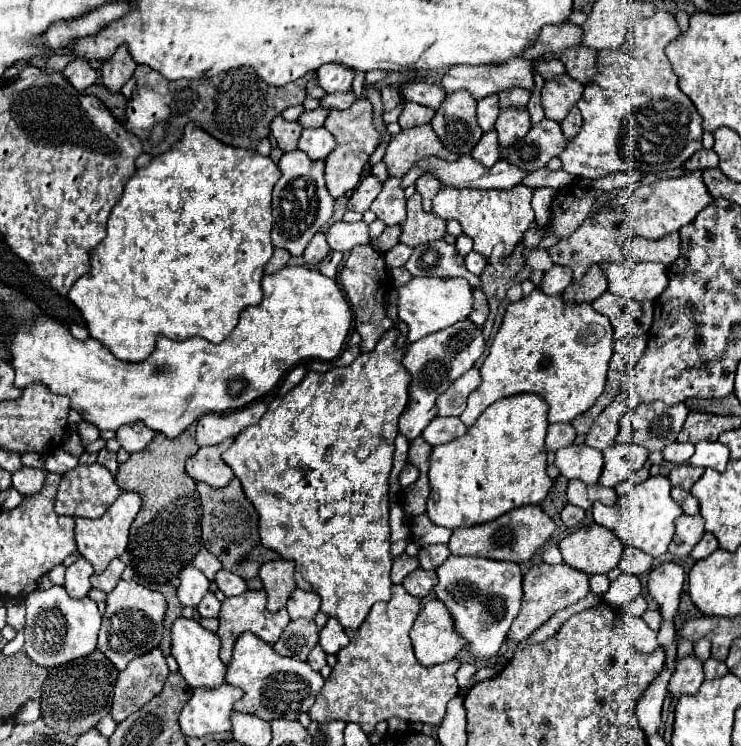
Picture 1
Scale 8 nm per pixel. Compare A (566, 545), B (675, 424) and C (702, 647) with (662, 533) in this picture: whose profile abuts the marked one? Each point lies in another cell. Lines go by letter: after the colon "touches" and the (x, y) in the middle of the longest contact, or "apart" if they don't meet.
A: touches (610, 531)
B: apart
C: apart

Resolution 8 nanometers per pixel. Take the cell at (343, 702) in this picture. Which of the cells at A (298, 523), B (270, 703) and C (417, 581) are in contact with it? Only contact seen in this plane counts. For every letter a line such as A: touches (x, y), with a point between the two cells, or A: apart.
A: touches (370, 610)
B: touches (316, 696)
C: touches (408, 592)

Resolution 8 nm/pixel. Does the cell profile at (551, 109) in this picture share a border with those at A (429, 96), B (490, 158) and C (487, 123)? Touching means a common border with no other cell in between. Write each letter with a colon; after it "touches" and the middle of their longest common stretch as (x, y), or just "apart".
A: apart
B: apart
C: apart

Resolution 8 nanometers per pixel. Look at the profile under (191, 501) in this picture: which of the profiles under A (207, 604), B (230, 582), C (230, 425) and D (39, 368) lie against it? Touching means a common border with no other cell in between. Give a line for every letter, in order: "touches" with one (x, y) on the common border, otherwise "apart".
A: apart
B: apart
C: touches (196, 440)
D: touches (175, 437)

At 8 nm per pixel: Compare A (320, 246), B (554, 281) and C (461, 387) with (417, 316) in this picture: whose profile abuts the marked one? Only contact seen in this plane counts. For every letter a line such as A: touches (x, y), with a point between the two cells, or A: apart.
A: apart
B: apart
C: apart

